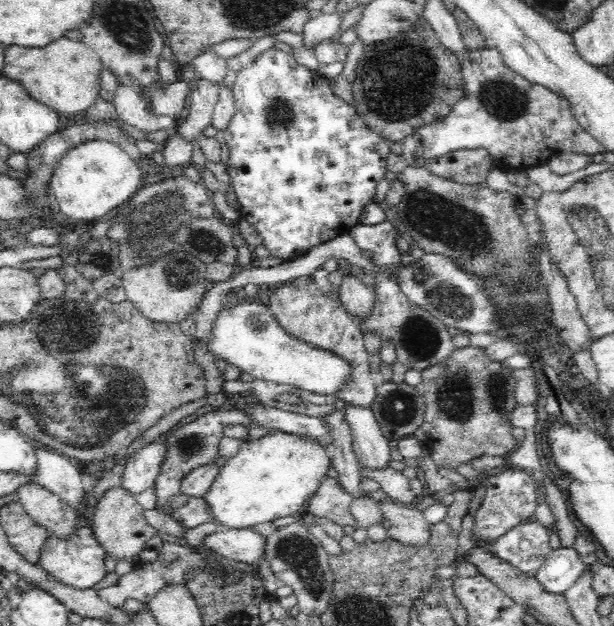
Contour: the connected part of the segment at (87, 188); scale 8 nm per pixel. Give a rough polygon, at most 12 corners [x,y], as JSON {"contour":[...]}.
{"contour":[[108,141],[68,150],[49,181],[60,211],[107,218],[142,186]]}

